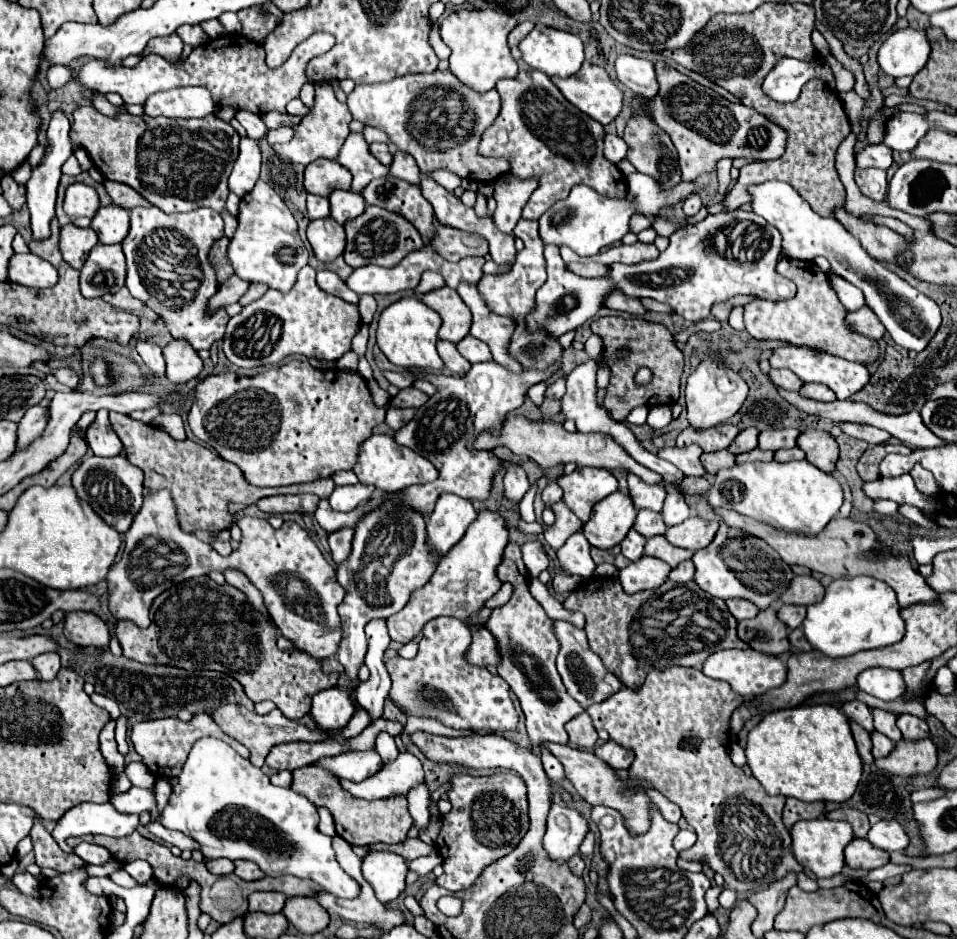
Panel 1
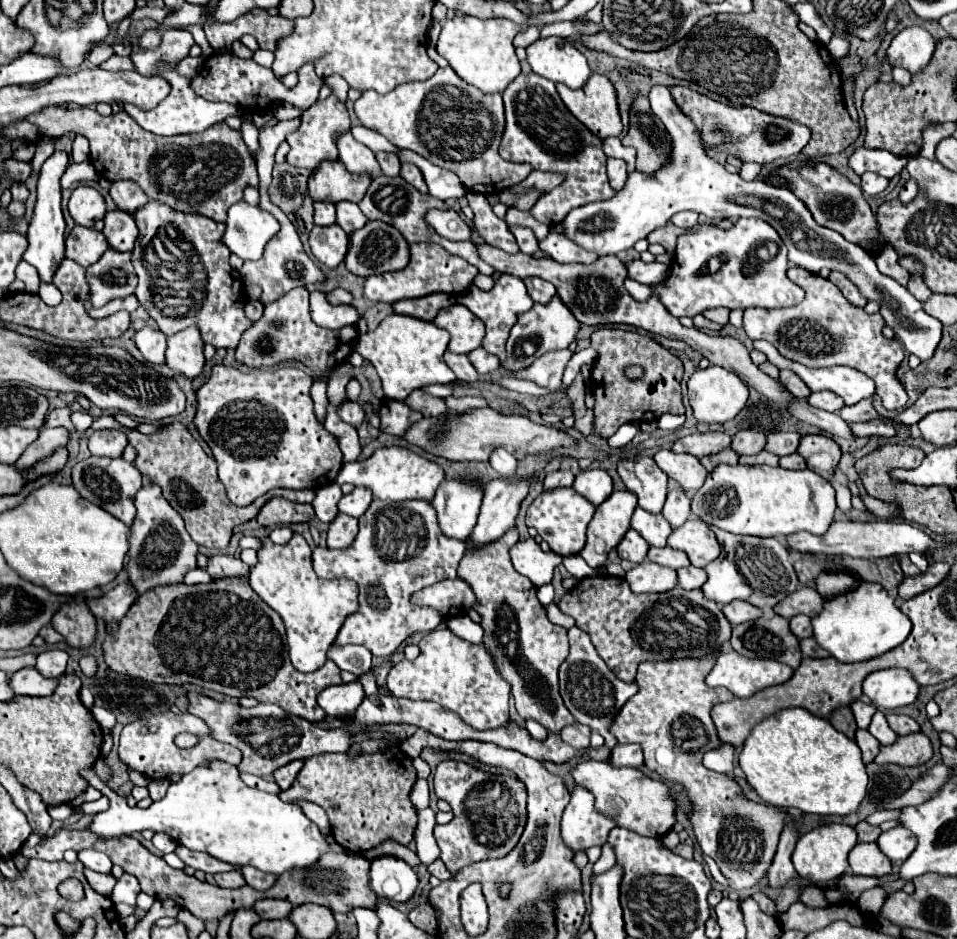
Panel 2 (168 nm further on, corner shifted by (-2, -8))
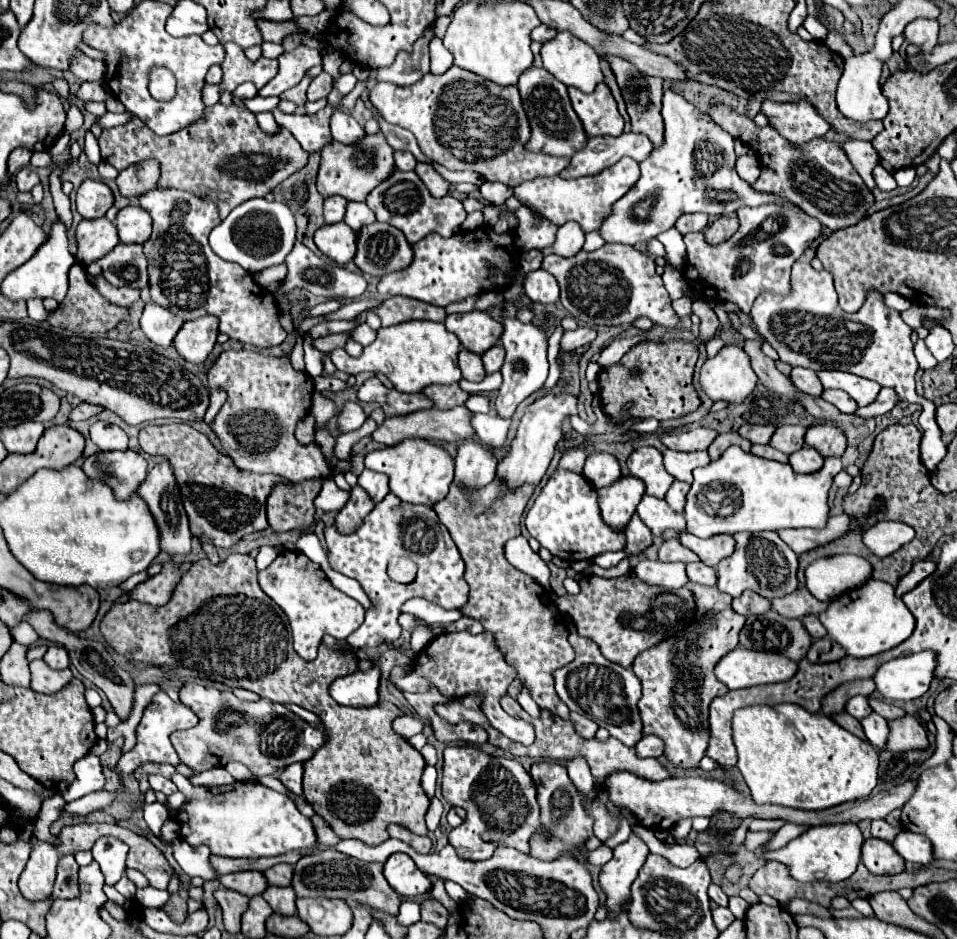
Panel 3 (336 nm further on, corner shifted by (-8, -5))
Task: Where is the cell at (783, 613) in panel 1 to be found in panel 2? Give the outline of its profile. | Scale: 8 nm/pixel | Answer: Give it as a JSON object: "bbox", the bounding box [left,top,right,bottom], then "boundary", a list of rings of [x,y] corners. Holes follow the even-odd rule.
{"bbox":[790,615,812,639],"boundary":[[[794,615],[790,619],[790,629],[798,639],[804,637],[812,637],[812,625],[810,625],[810,617],[808,615]]]}

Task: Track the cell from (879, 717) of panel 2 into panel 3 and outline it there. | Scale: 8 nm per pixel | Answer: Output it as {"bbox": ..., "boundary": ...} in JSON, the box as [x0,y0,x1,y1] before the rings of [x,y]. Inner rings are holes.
{"bbox":[860,712,890,750],"boundary":[[[872,712],[872,714],[870,714],[866,720],[862,720],[860,724],[862,724],[862,728],[864,728],[864,734],[866,734],[868,742],[882,750],[882,748],[884,748],[884,744],[886,744],[888,732],[890,732],[890,728],[888,728],[886,720],[884,720],[882,716],[876,716],[876,714]]]}

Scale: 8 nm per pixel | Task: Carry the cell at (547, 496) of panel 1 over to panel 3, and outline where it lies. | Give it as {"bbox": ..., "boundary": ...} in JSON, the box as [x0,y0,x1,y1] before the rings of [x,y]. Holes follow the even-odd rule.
{"bbox":[560,446,586,474],"boundary":[[[580,446],[580,448],[570,448],[570,450],[560,458],[560,468],[574,470],[576,474],[582,474],[584,460],[586,460],[586,450],[584,450],[582,446]]]}

